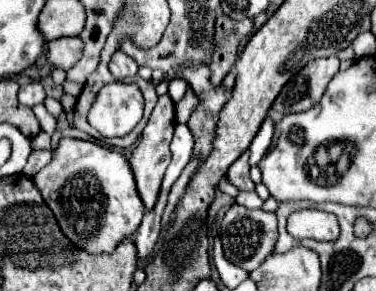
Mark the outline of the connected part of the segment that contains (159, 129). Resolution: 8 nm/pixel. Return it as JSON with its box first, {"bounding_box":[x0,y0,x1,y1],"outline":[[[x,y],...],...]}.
{"bounding_box":[130,95,174,211],"outline":[[[162,95],[142,131],[142,141],[138,143],[138,147],[130,155],[130,167],[132,167],[136,187],[138,187],[138,193],[140,193],[140,199],[144,203],[146,211],[152,211],[152,207],[156,205],[156,199],[160,195],[162,177],[164,177],[166,167],[170,165],[170,159],[172,159],[172,155],[170,155],[172,133],[174,133],[174,101],[168,95]]]}

